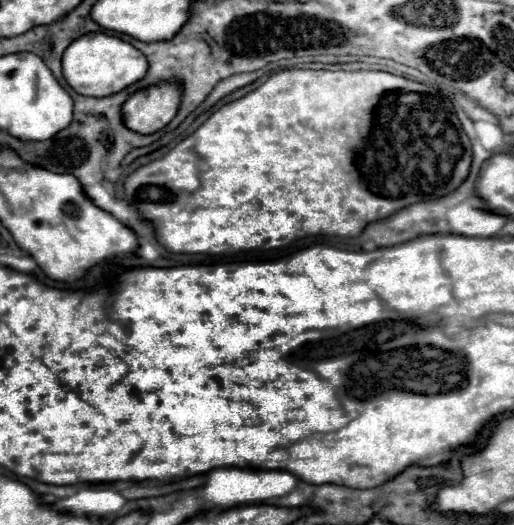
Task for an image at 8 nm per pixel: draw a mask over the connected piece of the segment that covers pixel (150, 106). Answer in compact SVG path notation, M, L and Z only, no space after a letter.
M164 82L132 94L122 106L122 120L132 132L154 134L176 116L178 104L180 88Z

